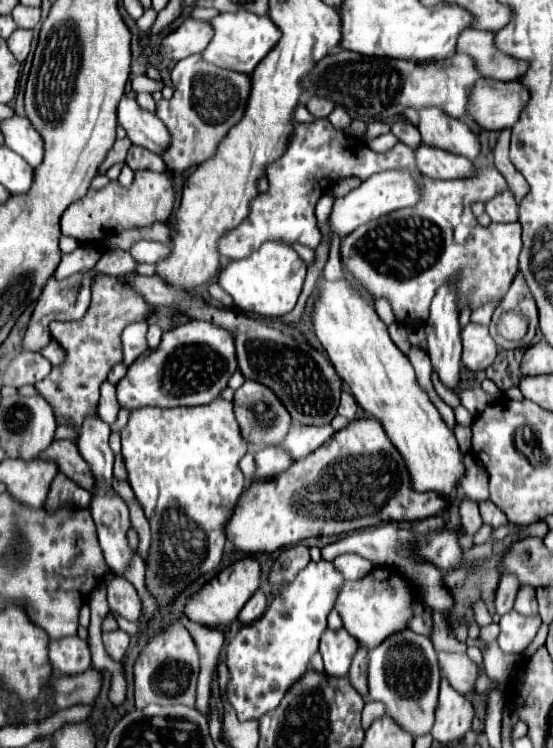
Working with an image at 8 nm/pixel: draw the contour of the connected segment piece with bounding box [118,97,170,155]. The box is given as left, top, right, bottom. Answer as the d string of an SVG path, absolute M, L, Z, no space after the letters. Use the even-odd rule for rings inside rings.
M122 97L118 105L118 123L126 129L128 139L134 145L146 147L156 155L162 155L170 147L170 133L166 125L154 115L138 107L134 99Z

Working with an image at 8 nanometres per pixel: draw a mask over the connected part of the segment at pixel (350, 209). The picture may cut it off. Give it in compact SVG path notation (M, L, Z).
M408 171L376 173L370 179L366 179L358 189L354 189L346 197L340 197L334 201L332 213L328 217L330 233L336 233L342 239L348 233L352 233L356 227L360 227L372 219L378 219L384 213L396 211L400 207L412 207L412 203L416 203L416 195L420 195L420 191L416 191L416 183L412 183L412 175L408 175Z

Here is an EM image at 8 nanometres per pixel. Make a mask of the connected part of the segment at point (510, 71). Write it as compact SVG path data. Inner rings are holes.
M476 29L462 31L458 35L456 51L470 55L476 63L476 71L482 77L490 77L498 81L514 81L528 67L524 61L516 61L504 55L502 51L496 51L496 47L492 45L490 31L476 31Z

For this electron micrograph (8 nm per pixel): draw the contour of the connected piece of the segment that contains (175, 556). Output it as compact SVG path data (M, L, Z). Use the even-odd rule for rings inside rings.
M216 397L212 403L198 407L142 407L130 411L130 419L122 429L122 455L128 469L128 483L132 485L134 495L140 501L144 515L152 527L146 585L158 599L158 605L166 605L172 597L176 597L176 593L186 587L184 581L190 583L202 573L218 567L226 543L224 523L230 519L244 489L244 475L238 467L238 461L246 455L246 449L248 445L238 431L232 403L222 397Z

